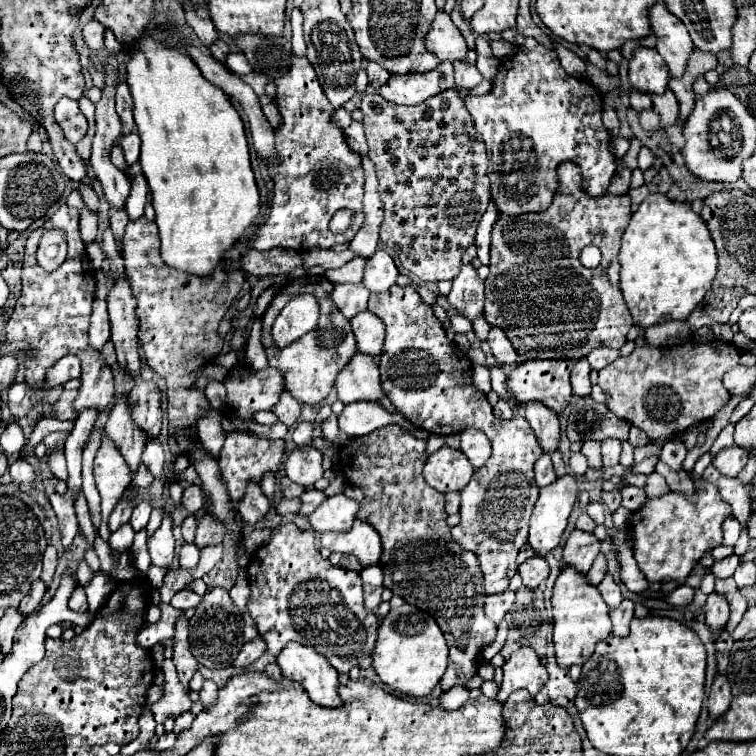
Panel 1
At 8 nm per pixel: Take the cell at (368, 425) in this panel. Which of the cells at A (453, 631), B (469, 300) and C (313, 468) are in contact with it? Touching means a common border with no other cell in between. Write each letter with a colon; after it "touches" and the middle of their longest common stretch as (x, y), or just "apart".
A: touches (388, 425)
B: apart
C: apart

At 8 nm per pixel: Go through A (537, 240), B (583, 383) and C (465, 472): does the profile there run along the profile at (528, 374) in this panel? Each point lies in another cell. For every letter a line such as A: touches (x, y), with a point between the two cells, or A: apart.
A: touches (547, 358)
B: touches (569, 375)
C: apart

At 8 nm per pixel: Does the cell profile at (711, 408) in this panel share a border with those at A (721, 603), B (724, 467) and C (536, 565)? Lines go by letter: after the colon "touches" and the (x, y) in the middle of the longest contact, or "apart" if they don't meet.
A: apart
B: apart
C: apart

